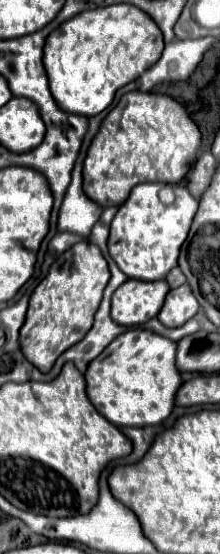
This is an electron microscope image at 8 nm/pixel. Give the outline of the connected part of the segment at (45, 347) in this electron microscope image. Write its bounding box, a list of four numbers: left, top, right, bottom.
[19,240,111,372]

